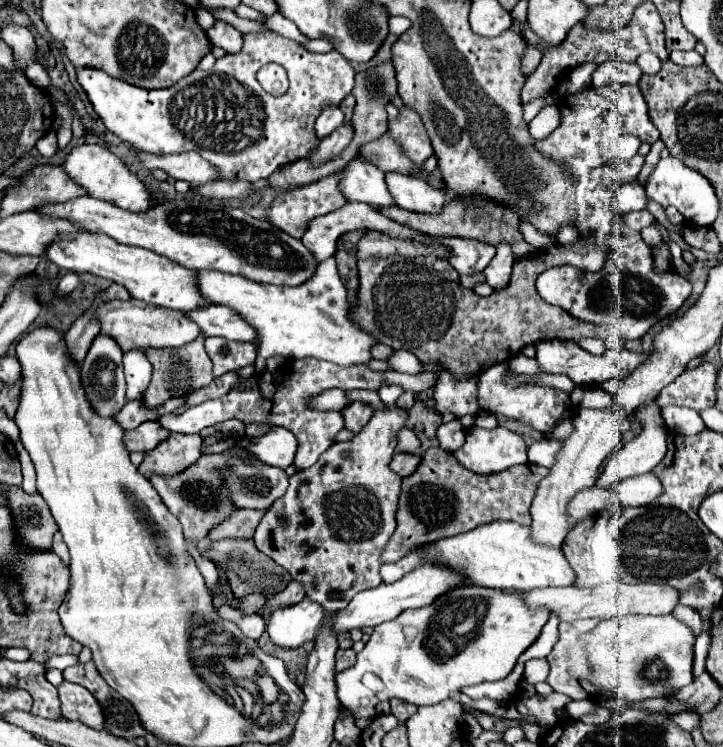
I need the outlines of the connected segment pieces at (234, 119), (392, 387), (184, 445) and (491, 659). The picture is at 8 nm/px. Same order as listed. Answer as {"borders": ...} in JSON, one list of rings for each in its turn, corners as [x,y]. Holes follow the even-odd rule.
{"borders":[[[[276,32],[244,34],[244,48],[240,54],[226,54],[216,60],[216,66],[212,70],[194,70],[166,90],[138,88],[124,80],[116,80],[114,76],[108,76],[104,70],[98,68],[78,68],[76,76],[104,126],[112,134],[128,142],[134,150],[150,154],[182,154],[194,150],[220,170],[222,180],[240,178],[250,182],[268,178],[276,168],[306,158],[308,152],[318,144],[314,120],[318,118],[320,110],[328,104],[340,104],[340,100],[350,94],[354,86],[354,70],[350,62],[340,56],[340,52],[310,52],[302,44],[288,40]],[[268,62],[280,62],[290,76],[290,88],[282,96],[270,96],[256,80],[256,72]]],[[[382,382],[378,388],[378,396],[384,404],[394,404],[402,394],[404,394],[404,390],[400,390],[400,386],[394,382]]],[[[172,432],[154,450],[144,454],[138,470],[148,478],[152,472],[158,474],[178,474],[202,456],[202,436],[200,434],[178,434]]],[[[474,584],[456,586],[448,590],[448,594],[438,596],[434,604],[402,612],[396,620],[376,626],[364,650],[358,654],[358,662],[336,674],[338,700],[342,706],[358,714],[356,726],[366,728],[376,716],[374,706],[382,700],[400,698],[424,706],[448,700],[454,692],[460,692],[466,686],[486,680],[502,680],[512,672],[518,656],[538,638],[548,616],[548,608],[528,608],[528,604],[524,604],[522,590],[490,590]]]]}

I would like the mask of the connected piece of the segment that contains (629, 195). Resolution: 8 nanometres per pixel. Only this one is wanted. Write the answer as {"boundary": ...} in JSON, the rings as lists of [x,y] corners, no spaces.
{"boundary":[[[628,182],[628,184],[620,186],[612,208],[622,216],[632,210],[644,210],[646,202],[648,202],[648,196],[644,192],[644,186],[640,186],[638,182]]]}

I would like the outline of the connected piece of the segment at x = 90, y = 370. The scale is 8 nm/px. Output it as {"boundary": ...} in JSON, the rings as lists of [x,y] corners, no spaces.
{"boundary":[[[98,334],[82,364],[82,384],[88,392],[88,400],[100,416],[114,416],[126,404],[126,382],[122,368],[122,348],[108,334]]]}

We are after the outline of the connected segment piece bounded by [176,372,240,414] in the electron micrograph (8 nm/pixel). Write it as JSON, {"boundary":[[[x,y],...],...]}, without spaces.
{"boundary":[[[226,372],[224,376],[214,378],[214,380],[212,380],[212,384],[208,384],[208,386],[204,386],[204,388],[200,388],[200,390],[190,392],[190,394],[186,396],[186,406],[184,406],[182,410],[176,410],[176,414],[178,414],[178,412],[184,412],[186,408],[196,406],[196,404],[200,404],[200,402],[206,402],[206,400],[220,398],[220,396],[228,394],[228,392],[236,386],[236,382],[238,382],[238,380],[240,380],[240,376],[238,376],[236,372]]]}

